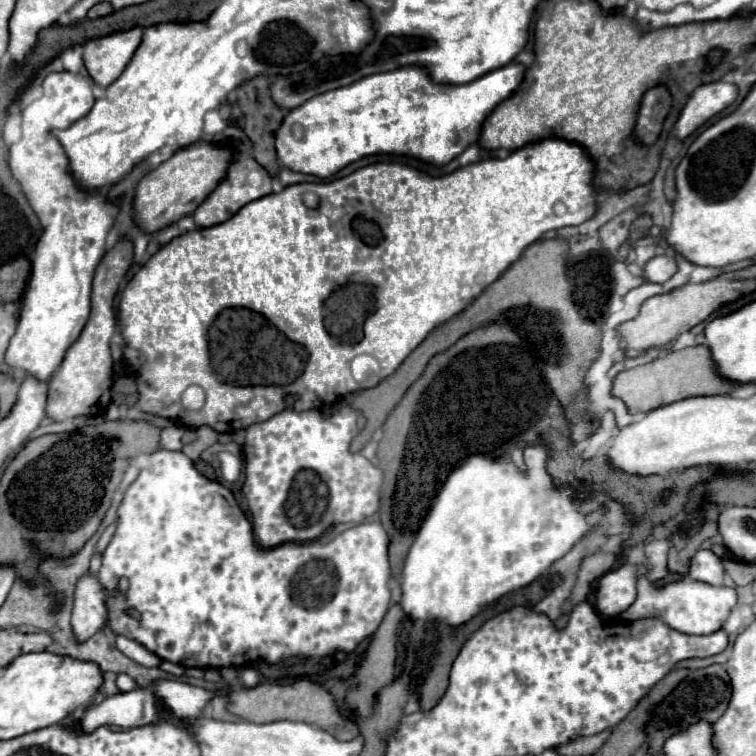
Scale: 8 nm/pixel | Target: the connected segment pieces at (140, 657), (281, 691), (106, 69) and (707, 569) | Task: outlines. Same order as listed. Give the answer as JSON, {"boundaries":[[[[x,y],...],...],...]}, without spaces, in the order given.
{"boundaries":[[[[123,635],[117,637],[117,649],[121,653],[125,653],[129,659],[133,659],[135,663],[145,665],[145,667],[157,667],[161,663],[161,659],[157,655],[153,655],[149,649],[145,649],[141,643],[137,643],[133,639],[127,639]]],[[[299,679],[293,685],[273,685],[273,683],[259,683],[251,689],[235,689],[229,697],[227,709],[251,723],[271,723],[271,721],[303,721],[311,723],[323,731],[329,731],[339,741],[351,741],[359,735],[359,727],[355,721],[343,717],[339,713],[339,707],[335,703],[335,697],[319,683],[313,683],[309,679]]],[[[133,27],[129,31],[117,31],[87,41],[83,59],[91,79],[101,87],[111,85],[131,61],[135,49],[141,43],[141,35],[143,29]]],[[[705,549],[705,551],[697,551],[691,559],[691,573],[689,577],[693,581],[703,581],[703,583],[709,583],[709,585],[723,585],[723,565],[721,565],[721,559]]]]}

